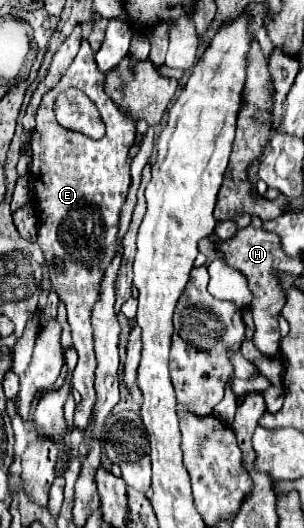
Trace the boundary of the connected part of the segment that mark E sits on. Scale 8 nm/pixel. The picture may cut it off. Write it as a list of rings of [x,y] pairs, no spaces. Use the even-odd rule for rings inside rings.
[[[83,40],[81,42],[81,50],[77,52],[77,56],[73,58],[71,66],[67,68],[67,72],[61,76],[59,84],[53,86],[41,100],[39,108],[37,108],[37,126],[31,134],[31,146],[33,146],[33,162],[29,166],[31,178],[33,178],[33,196],[37,200],[37,210],[39,210],[39,230],[37,230],[37,244],[43,250],[45,256],[45,264],[49,268],[49,280],[53,284],[53,290],[59,294],[61,302],[65,304],[67,310],[67,322],[71,326],[71,336],[73,336],[73,346],[79,354],[79,362],[73,370],[73,388],[81,394],[81,402],[75,408],[75,426],[77,428],[85,428],[93,402],[95,402],[95,388],[93,388],[93,376],[95,376],[95,358],[93,358],[93,328],[91,328],[91,310],[93,304],[97,302],[99,294],[101,294],[101,278],[105,274],[105,266],[109,266],[109,260],[113,258],[113,254],[117,254],[119,250],[119,242],[117,242],[117,222],[119,222],[119,214],[121,214],[121,206],[127,200],[129,188],[131,188],[131,174],[129,174],[129,150],[135,144],[135,136],[137,136],[137,120],[129,118],[129,114],[125,114],[107,94],[105,94],[105,74],[101,74],[101,70],[95,64],[95,52],[91,50],[89,42]],[[67,88],[78,88],[81,92],[85,92],[89,96],[89,100],[97,106],[103,122],[105,122],[105,136],[101,140],[91,140],[85,134],[79,132],[69,132],[63,126],[59,126],[59,122],[55,120],[55,112],[53,112],[53,104],[59,92],[63,92]]]

